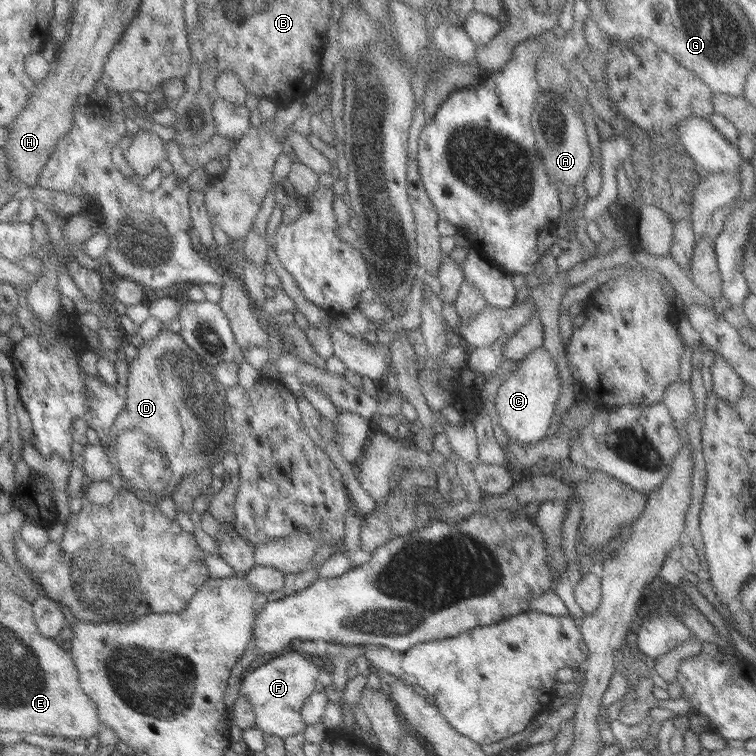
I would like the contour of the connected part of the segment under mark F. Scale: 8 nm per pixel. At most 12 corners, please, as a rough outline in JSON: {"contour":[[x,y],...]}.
{"contour":[[288,649],[248,669],[237,693],[255,728],[301,735],[317,666]]}

